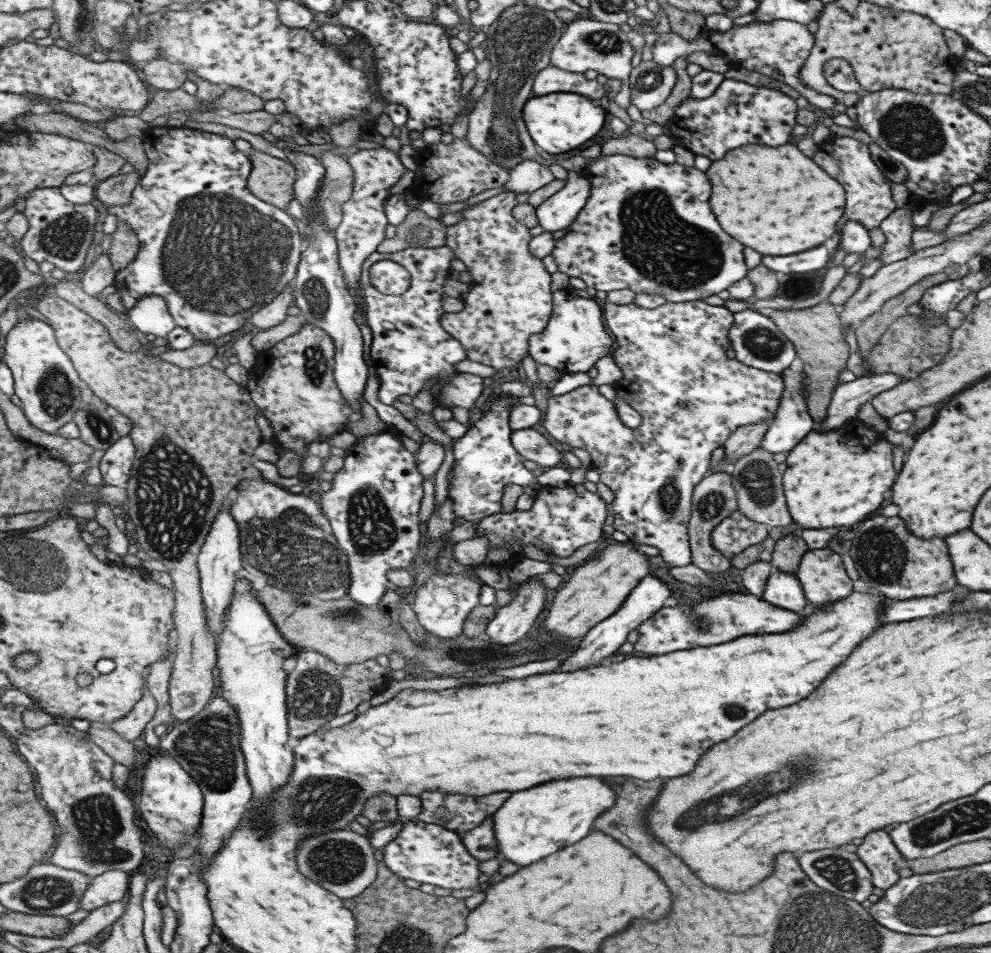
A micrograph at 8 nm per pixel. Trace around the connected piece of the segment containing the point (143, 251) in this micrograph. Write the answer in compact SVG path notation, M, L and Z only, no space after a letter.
M159 121L149 125L139 137L147 158L146 171L131 191L132 195L129 203L118 207L107 206L107 212L116 214L119 223L128 224L139 241L136 257L125 268L118 270L116 276L114 286L120 296L121 304L128 311L138 298L145 295L157 295L165 299L168 313L174 320L174 325L185 328L189 334L193 335L195 340L208 341L219 338L219 336L225 336L233 330L245 326L245 322L248 322L254 312L271 302L285 288L286 284L293 280L304 247L301 235L299 235L297 226L293 223L293 218L288 215L287 211L279 210L278 207L271 206L271 204L255 198L255 195L250 193L250 190L246 187L246 178L251 170L251 162L249 162L247 154L243 154L235 148L233 140L226 134L221 136L220 134L211 134L210 132L183 126L169 127Z

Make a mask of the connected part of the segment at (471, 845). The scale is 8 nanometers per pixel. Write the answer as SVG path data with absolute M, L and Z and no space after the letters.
M492 815L472 830L463 833L462 844L469 856L479 862L488 861L491 858L499 860L499 851L495 845L495 830L492 826Z

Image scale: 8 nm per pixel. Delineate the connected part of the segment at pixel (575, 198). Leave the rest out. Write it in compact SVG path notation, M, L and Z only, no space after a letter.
M567 171L564 185L535 207L534 213L544 231L568 227L583 208L590 193L590 182L577 171Z

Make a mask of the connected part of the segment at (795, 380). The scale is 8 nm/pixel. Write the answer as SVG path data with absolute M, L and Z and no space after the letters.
M787 368L779 376L783 380L783 390L773 419L769 421L759 444L760 449L763 448L772 455L789 452L815 427L807 414L806 397L801 389L804 374Z

